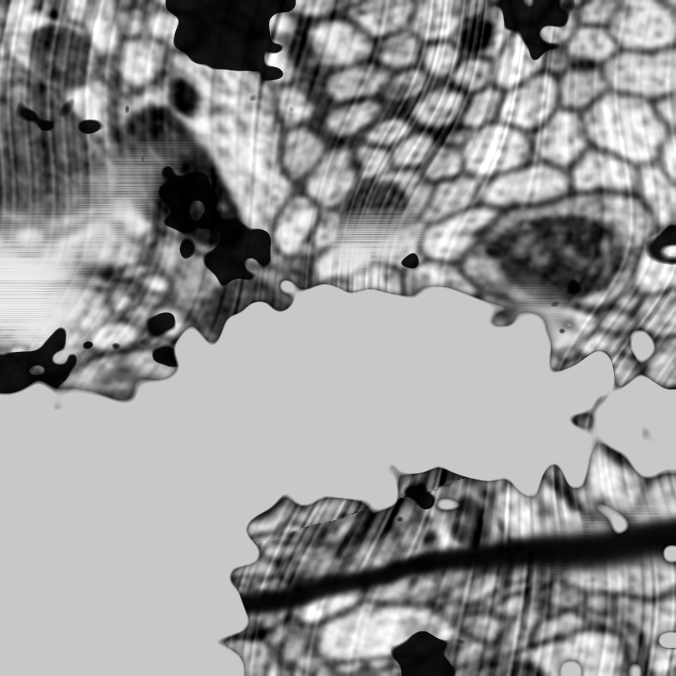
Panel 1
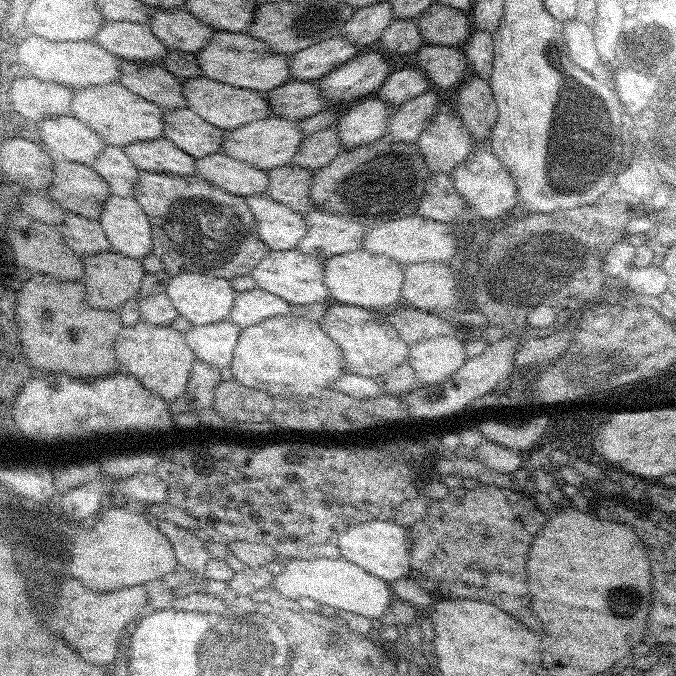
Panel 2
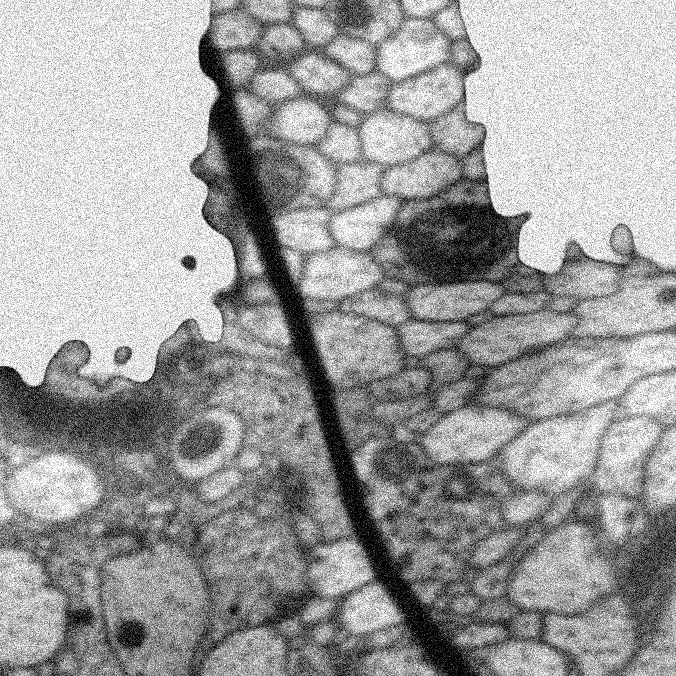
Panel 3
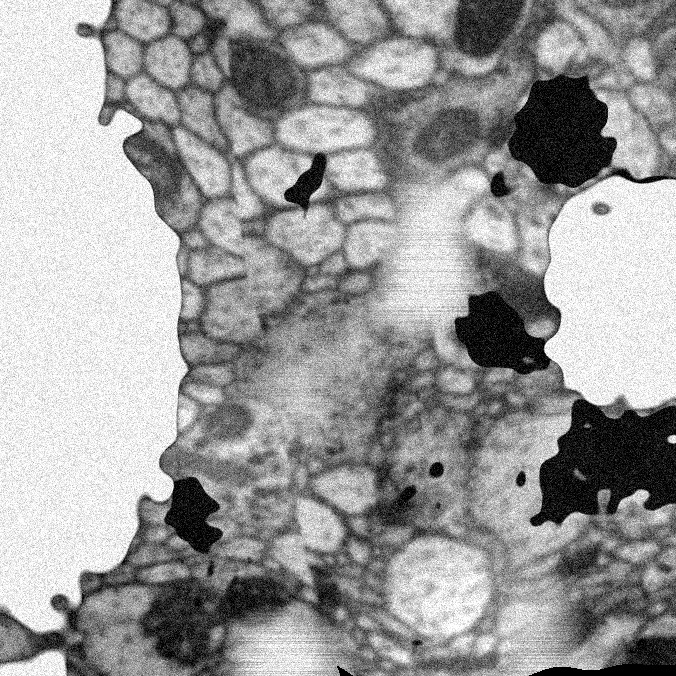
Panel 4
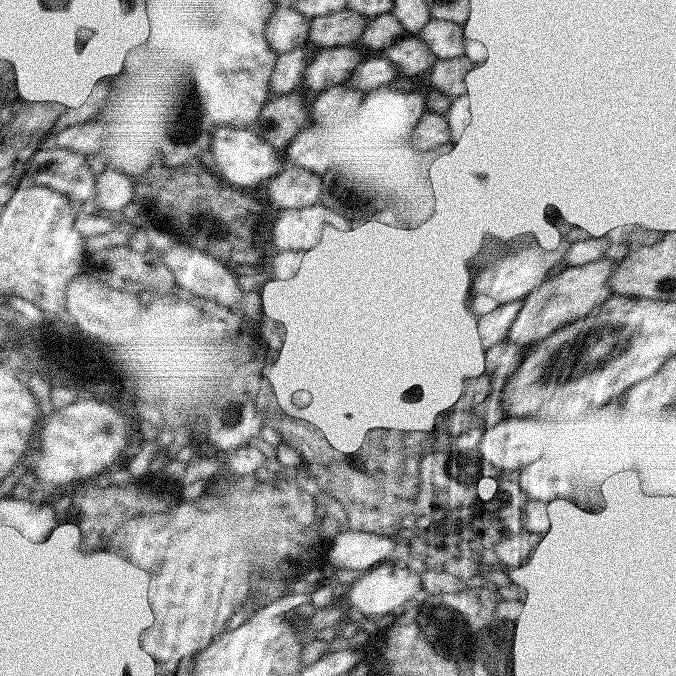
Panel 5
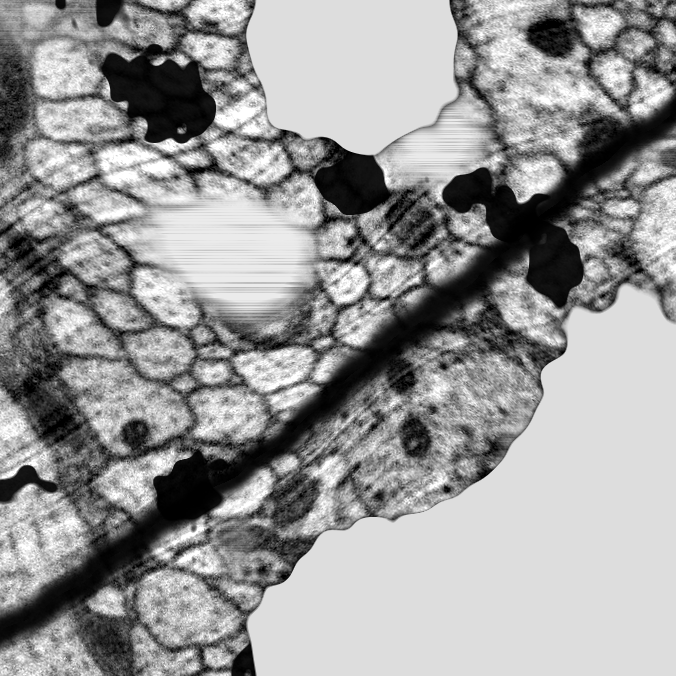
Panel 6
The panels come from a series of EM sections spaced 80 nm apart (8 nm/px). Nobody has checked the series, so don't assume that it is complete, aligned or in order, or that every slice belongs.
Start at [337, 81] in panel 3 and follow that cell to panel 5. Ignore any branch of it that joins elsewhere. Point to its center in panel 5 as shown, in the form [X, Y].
[410, 56]

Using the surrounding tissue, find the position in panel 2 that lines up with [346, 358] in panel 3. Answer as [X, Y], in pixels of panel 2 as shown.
[293, 368]

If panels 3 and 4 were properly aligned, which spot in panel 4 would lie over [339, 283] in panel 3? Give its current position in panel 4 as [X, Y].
[234, 241]

